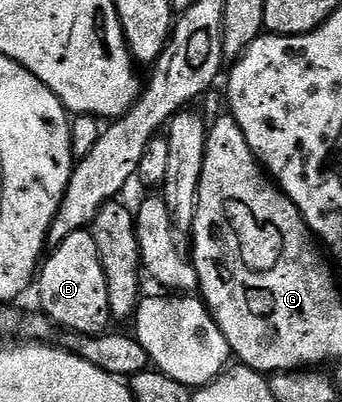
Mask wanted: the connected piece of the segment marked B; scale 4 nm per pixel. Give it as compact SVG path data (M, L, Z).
M92 229L71 232L67 240L52 247L51 253L39 267L35 279L36 290L37 298L41 301L40 313L60 329L62 326L62 331L94 335L106 333L110 329L107 276L103 276L103 260L99 260L99 248L95 244Z

